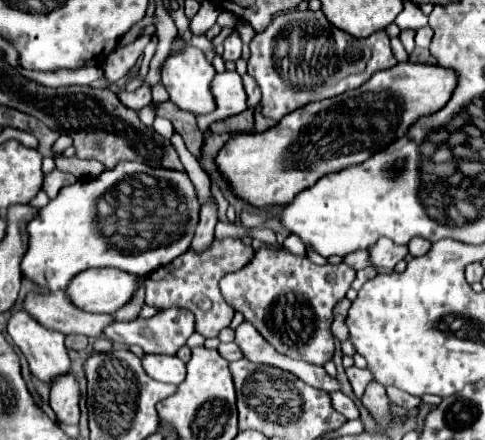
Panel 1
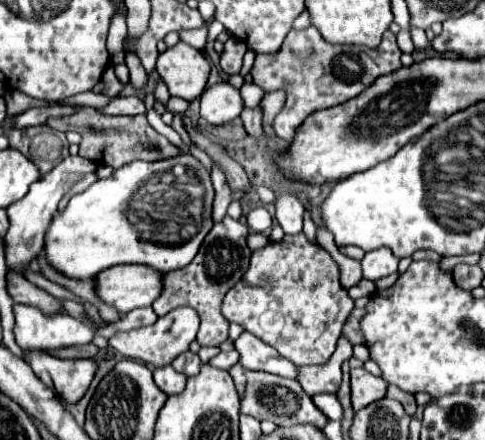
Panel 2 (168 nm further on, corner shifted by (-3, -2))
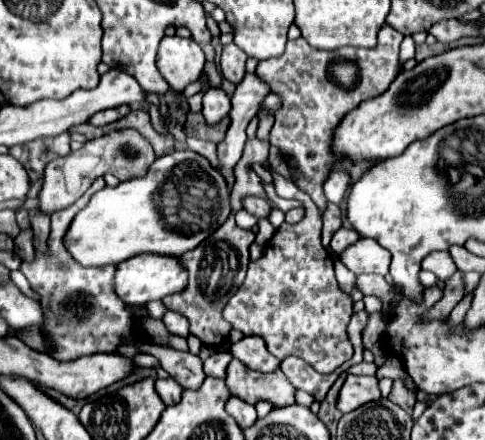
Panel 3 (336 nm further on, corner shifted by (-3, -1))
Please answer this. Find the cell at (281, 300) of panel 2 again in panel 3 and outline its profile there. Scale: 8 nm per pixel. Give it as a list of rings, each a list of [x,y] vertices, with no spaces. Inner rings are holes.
[[[272,171],[274,177],[274,187],[276,193],[284,199],[298,199],[304,203],[304,219],[296,225],[284,223],[274,237],[264,245],[264,253],[258,261],[250,263],[248,275],[242,283],[242,287],[230,297],[228,305],[224,307],[224,319],[244,335],[258,335],[264,339],[268,351],[278,357],[286,359],[290,355],[304,359],[310,363],[318,373],[332,373],[336,367],[340,367],[344,361],[348,361],[354,353],[352,343],[348,341],[346,335],[346,325],[352,317],[352,297],[344,293],[336,281],[334,275],[334,259],[330,253],[322,247],[320,243],[320,231],[322,231],[322,217],[318,205],[304,193],[300,191],[292,181],[284,179],[276,171]]]

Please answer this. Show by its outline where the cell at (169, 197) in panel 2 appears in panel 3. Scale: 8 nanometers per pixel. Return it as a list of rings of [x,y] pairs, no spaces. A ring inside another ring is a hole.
[[[190,149],[174,151],[158,157],[146,175],[132,177],[116,187],[104,187],[96,191],[90,203],[76,213],[66,235],[64,247],[84,267],[102,267],[102,265],[118,265],[140,253],[156,253],[168,257],[180,257],[186,251],[198,247],[212,231],[216,231],[226,217],[232,213],[230,195],[224,177],[210,165],[210,161]]]

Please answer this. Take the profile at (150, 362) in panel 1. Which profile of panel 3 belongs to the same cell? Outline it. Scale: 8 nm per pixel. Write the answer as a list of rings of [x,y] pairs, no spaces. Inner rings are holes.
[[[168,377],[168,379],[156,379],[156,391],[166,405],[174,405],[180,401],[184,389],[172,377]]]

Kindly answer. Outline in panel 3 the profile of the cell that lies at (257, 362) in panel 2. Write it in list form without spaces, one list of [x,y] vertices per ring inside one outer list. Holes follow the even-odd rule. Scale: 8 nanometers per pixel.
[[[244,337],[230,347],[232,355],[240,359],[246,367],[262,373],[272,373],[280,367],[280,359],[276,359],[264,345],[260,337]]]

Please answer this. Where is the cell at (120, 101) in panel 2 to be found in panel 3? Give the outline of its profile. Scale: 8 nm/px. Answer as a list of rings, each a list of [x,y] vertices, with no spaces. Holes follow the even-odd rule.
[[[120,105],[120,107],[114,107],[114,109],[106,109],[106,111],[96,113],[96,115],[90,119],[90,123],[92,123],[92,125],[106,125],[106,123],[112,123],[112,121],[128,115],[128,113],[130,113],[130,107],[128,107],[128,105]]]

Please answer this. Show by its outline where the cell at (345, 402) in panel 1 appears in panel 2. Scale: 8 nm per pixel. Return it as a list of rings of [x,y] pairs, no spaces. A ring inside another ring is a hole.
[[[316,394],[316,396],[312,396],[312,402],[328,420],[340,420],[342,418],[342,406],[334,394]]]

